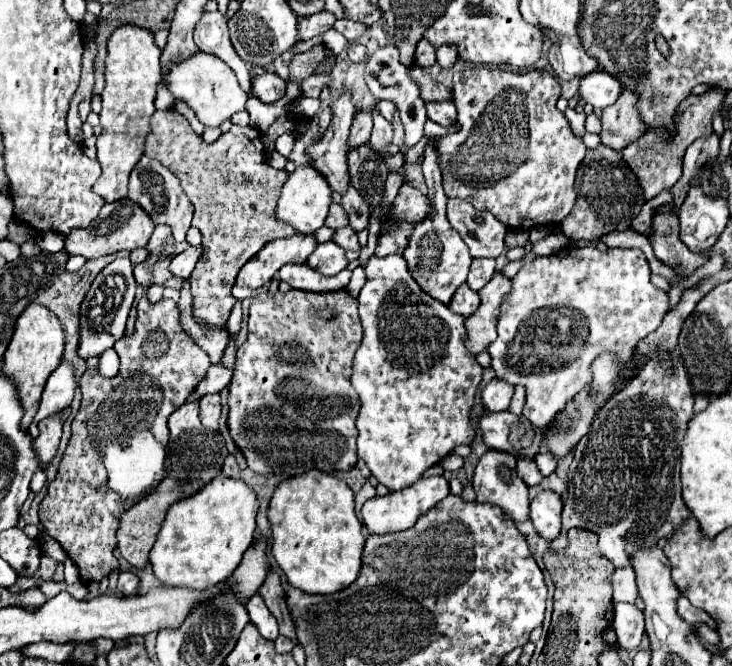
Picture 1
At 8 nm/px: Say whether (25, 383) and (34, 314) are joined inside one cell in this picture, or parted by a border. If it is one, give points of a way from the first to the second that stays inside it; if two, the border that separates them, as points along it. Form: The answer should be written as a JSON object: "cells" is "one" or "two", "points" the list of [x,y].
{"cells":"one","points":[[29,361]]}

